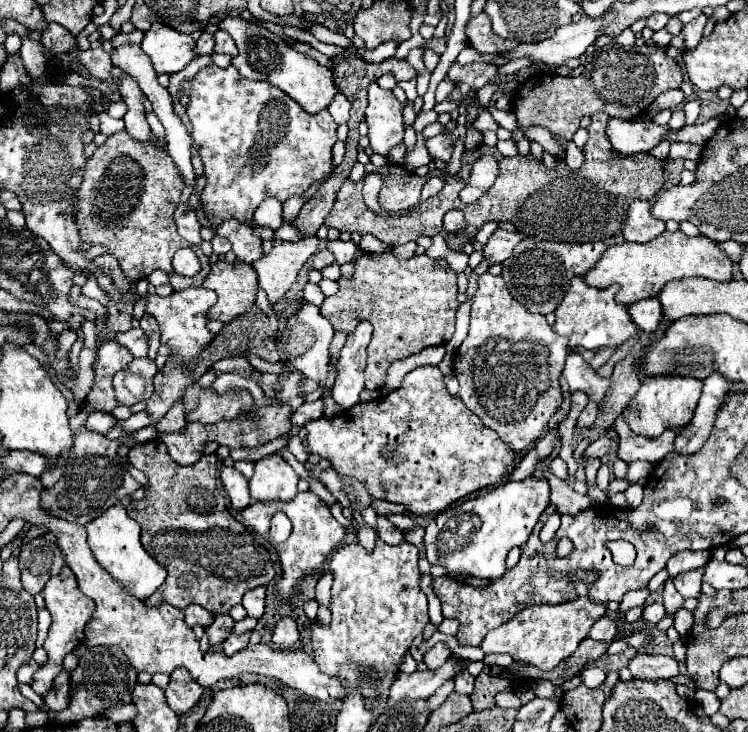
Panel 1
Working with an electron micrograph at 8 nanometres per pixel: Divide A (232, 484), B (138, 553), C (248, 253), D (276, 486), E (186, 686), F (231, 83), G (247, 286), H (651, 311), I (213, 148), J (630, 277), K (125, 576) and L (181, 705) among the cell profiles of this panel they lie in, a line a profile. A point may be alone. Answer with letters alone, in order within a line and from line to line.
A
B K
C
D
E L
F I
G
H
J

